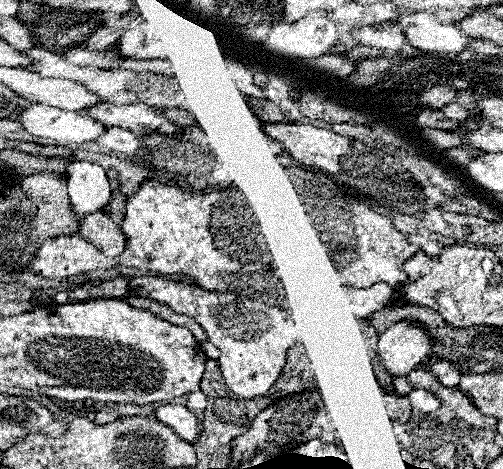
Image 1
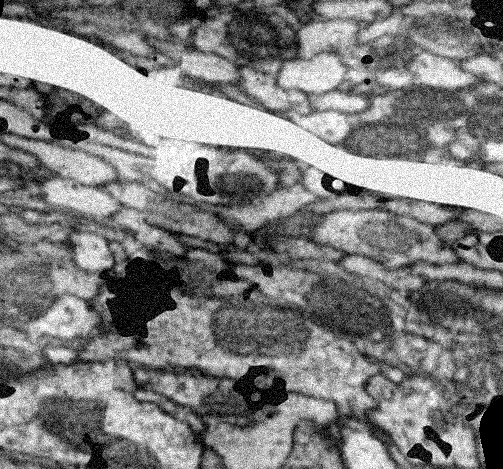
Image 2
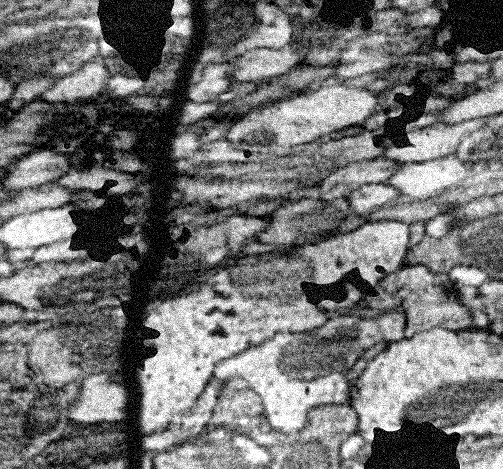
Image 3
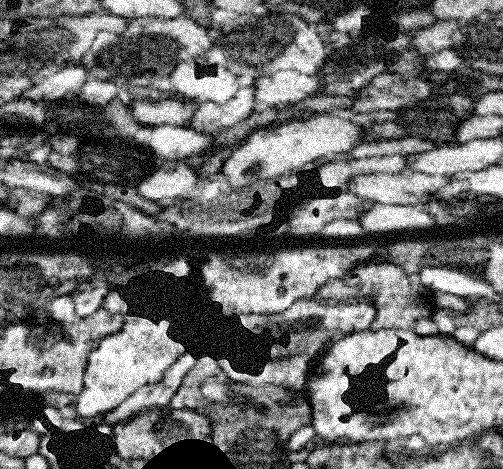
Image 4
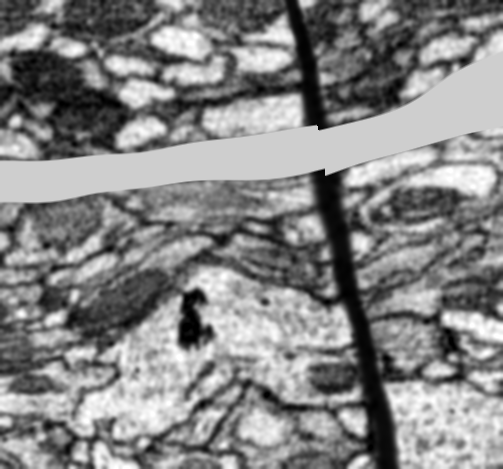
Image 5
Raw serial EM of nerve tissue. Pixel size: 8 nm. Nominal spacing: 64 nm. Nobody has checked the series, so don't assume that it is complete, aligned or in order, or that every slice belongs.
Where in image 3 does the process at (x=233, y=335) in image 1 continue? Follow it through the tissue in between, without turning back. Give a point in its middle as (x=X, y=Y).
(x=298, y=372)

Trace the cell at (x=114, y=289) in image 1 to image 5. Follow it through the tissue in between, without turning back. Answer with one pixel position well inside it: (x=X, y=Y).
(x=414, y=344)

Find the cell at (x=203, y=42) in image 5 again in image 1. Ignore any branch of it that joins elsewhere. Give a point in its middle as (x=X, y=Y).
(x=312, y=37)

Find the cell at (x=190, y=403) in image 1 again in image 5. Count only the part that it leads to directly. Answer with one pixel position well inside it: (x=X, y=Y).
(x=360, y=461)

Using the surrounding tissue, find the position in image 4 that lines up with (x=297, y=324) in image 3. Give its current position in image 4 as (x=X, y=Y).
(x=259, y=307)

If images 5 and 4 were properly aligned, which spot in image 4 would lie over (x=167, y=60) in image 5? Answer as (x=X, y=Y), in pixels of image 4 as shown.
(x=184, y=104)

